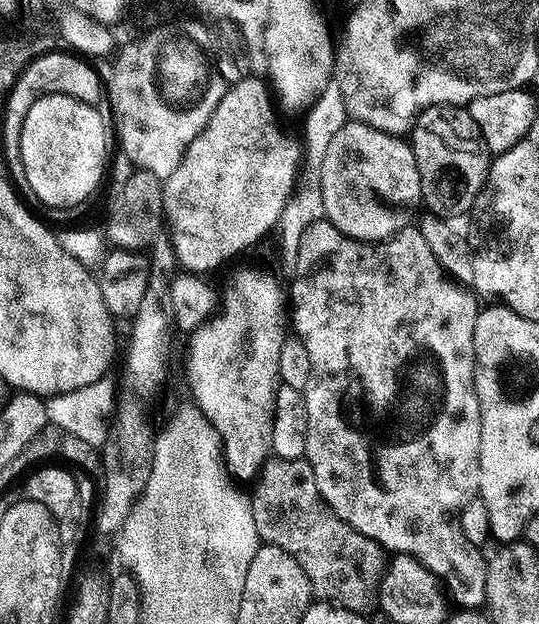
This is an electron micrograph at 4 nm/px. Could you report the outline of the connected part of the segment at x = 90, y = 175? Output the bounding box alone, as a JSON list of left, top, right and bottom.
[21,94,111,209]

